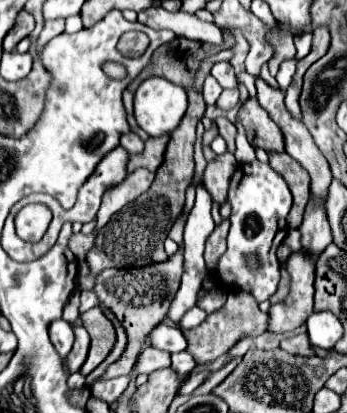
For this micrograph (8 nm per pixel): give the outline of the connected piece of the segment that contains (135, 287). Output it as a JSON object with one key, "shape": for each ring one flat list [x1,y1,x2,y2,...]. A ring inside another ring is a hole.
{"shape":[[179,250,167,262,161,262,161,264,149,264,143,268,127,268,127,270,107,268,99,272,99,276,95,276,95,286,93,286,95,296,99,296,99,302,115,314,117,322,125,328,125,334,127,334,125,352,115,364,111,364,105,370,105,374,99,380,109,380,131,372,133,362,139,356,147,334,165,318,167,306,175,296,175,292,179,290,181,274,183,274,183,250]]}

